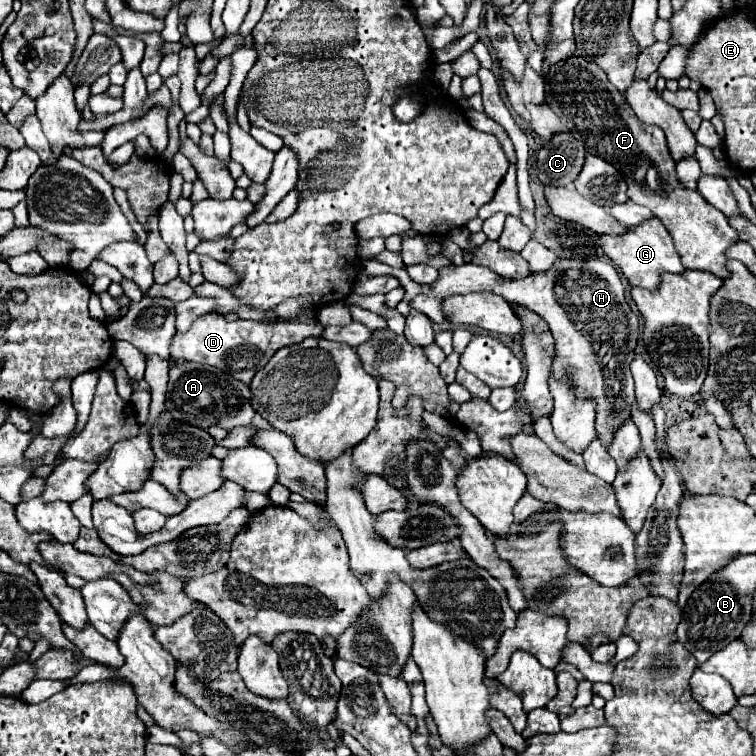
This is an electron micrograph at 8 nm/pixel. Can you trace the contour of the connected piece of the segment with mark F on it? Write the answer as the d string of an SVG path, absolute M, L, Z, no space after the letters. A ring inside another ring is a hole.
M571 56L565 60L565 72L549 72L545 78L545 102L557 112L573 136L583 140L589 154L603 156L627 180L629 200L647 206L673 236L681 264L691 270L707 270L727 278L725 250L735 244L737 232L729 226L723 212L707 204L695 190L687 190L675 176L675 162L669 154L665 134L657 126L643 124L621 92L609 84L605 72L585 58Z

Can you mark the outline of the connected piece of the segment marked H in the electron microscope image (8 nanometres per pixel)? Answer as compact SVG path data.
M557 260L547 272L537 272L513 282L501 280L485 266L451 264L448 268L439 270L439 280L435 280L435 284L415 284L413 288L403 288L405 298L397 306L403 316L409 314L409 304L417 294L433 292L435 298L443 298L483 290L495 292L507 302L523 304L529 310L537 312L549 324L549 330L555 338L555 356L551 366L553 378L559 380L563 376L569 376L577 398L595 400L597 438L601 440L603 448L609 450L607 444L611 444L615 428L619 428L619 424L623 424L623 420L631 416L631 408L635 404L633 376L629 366L635 354L639 330L637 316L633 314L623 296L621 278L611 264L601 260Z

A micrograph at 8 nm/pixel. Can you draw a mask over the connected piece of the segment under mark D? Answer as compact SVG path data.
M219 314L199 316L185 334L175 334L171 342L171 360L187 360L215 366L243 384L249 384L257 370L261 370L269 358L283 346L291 346L309 336L319 336L321 324L307 322L255 322L255 320L235 320L227 322Z

